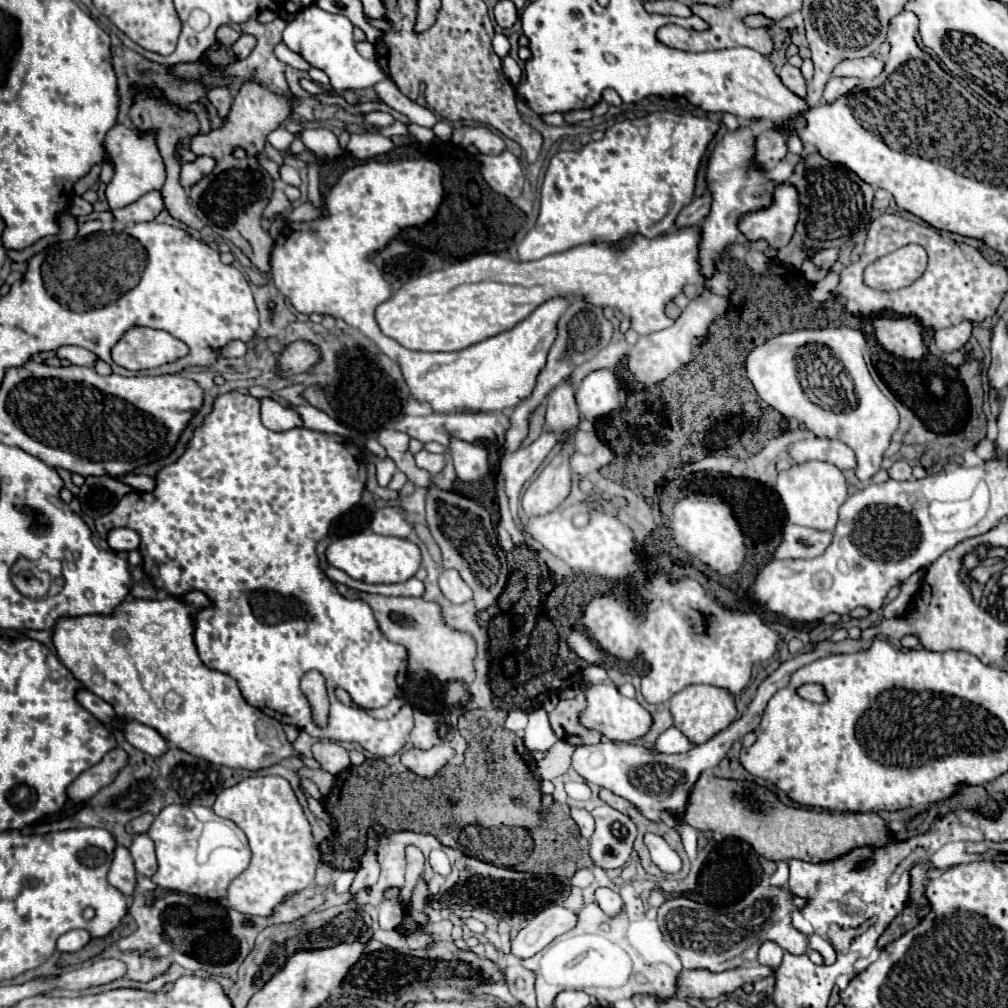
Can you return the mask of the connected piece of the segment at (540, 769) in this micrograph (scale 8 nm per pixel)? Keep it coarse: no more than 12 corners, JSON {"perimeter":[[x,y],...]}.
{"perimeter":[[557,741],[537,761],[541,779],[551,781],[567,773],[573,747]]}

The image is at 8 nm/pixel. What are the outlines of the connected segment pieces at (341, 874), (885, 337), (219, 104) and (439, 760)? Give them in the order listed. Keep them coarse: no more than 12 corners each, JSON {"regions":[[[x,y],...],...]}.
{"regions":[[[337,871],[335,891],[345,893],[355,871]],[[875,317],[877,341],[917,361],[927,347],[913,317]],[[217,87],[207,93],[209,103],[221,119],[231,107],[229,89]],[[447,743],[427,751],[407,749],[401,763],[421,777],[433,777],[451,757]]]}

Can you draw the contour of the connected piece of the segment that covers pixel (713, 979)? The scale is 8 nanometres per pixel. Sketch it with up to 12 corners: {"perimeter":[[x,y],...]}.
{"perimeter":[[775,969],[681,971],[681,997],[713,999],[743,983],[755,983]]}

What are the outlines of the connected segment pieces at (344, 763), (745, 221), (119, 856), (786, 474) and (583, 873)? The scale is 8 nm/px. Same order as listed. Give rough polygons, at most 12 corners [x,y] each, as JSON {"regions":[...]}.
{"regions":[[[317,741],[311,753],[321,767],[337,775],[349,767],[341,743]],[[793,185],[775,189],[769,209],[741,217],[751,241],[785,247],[799,217]],[[117,845],[109,883],[125,897],[135,891],[129,849]],[[835,465],[781,471],[775,491],[789,523],[833,531],[847,499]],[[591,869],[573,875],[571,885],[585,889],[593,881]]]}

